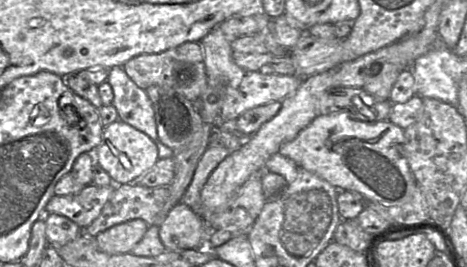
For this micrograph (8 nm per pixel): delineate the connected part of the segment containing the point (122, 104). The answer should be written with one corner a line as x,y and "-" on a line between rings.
117,66
109,69
109,74
106,81
111,85
113,90
114,97
112,105
118,112
118,119
147,134
158,147
159,159
173,158
175,151
164,145
158,137
154,108
146,91
140,88
128,76
123,67

